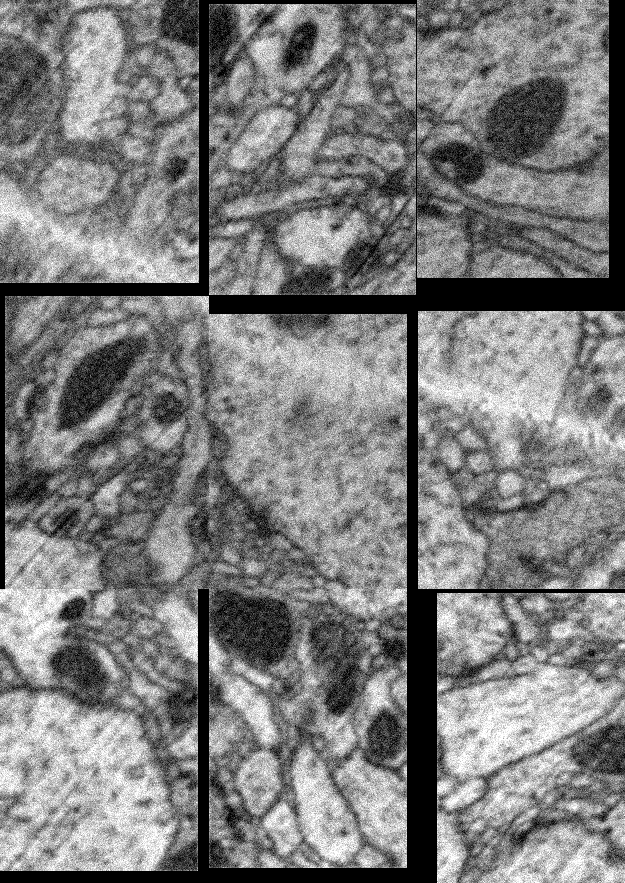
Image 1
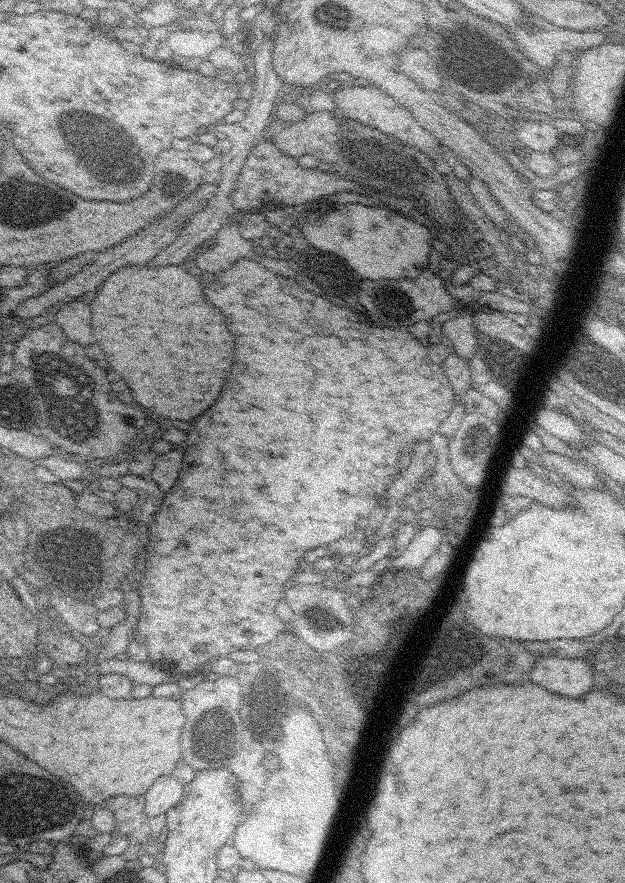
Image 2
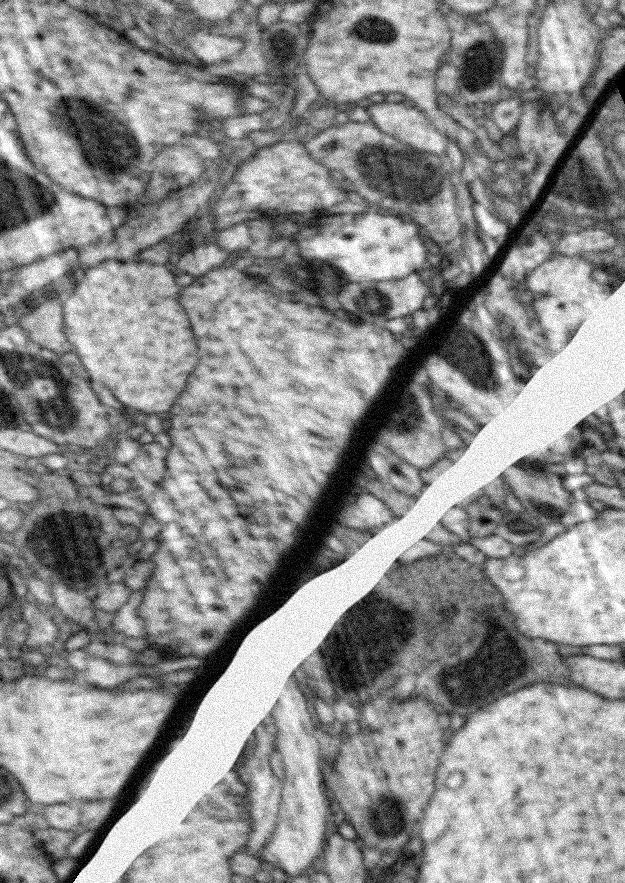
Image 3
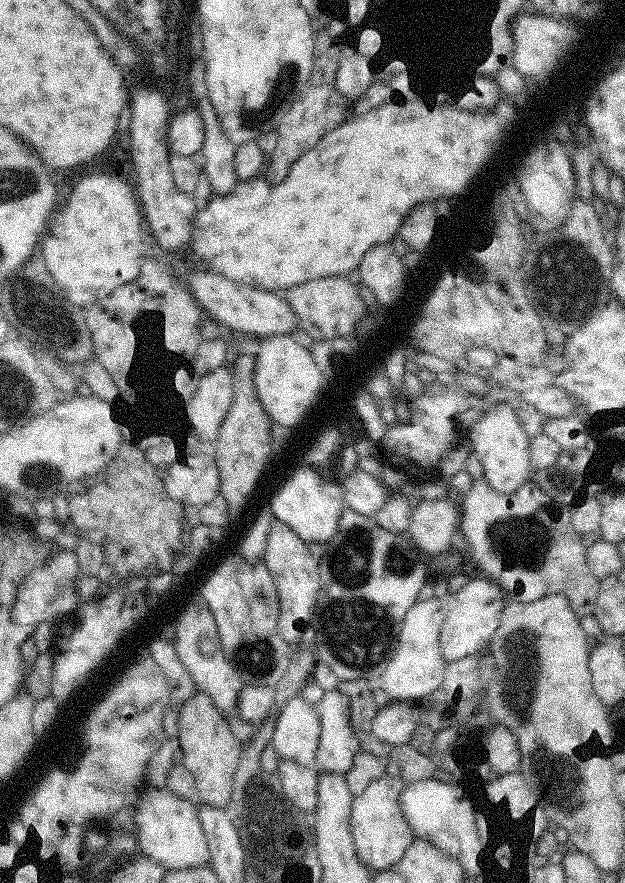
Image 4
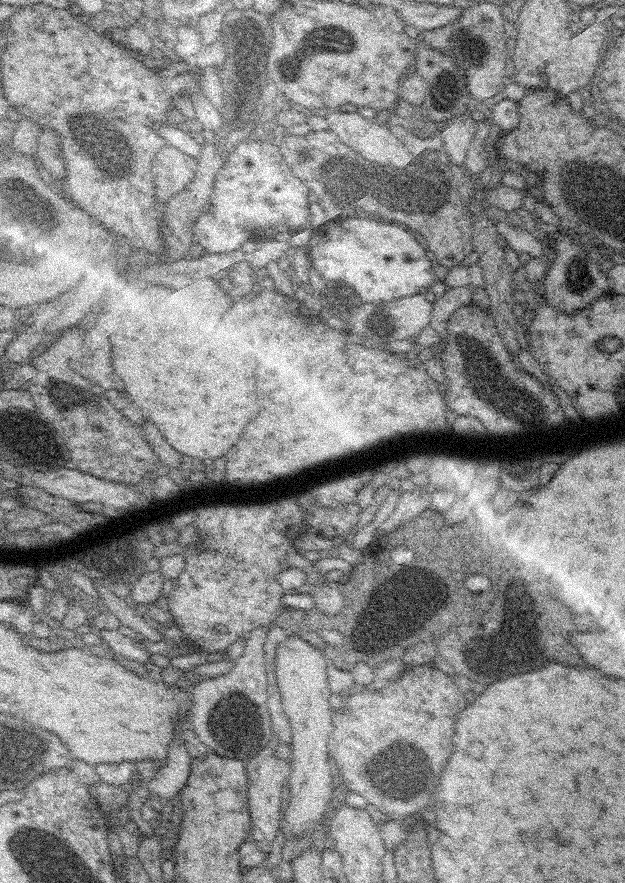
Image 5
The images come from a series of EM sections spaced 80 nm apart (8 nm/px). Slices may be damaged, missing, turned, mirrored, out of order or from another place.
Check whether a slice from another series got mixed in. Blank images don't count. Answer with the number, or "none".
4

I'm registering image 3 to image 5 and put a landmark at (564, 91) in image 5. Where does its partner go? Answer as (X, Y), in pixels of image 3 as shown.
(561, 94)

